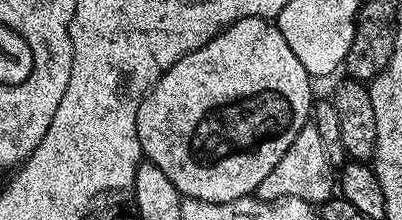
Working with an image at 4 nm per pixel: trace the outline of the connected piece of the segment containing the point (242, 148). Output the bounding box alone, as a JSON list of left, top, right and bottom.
[136,18,312,202]

